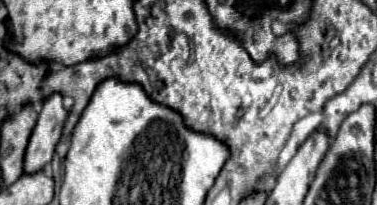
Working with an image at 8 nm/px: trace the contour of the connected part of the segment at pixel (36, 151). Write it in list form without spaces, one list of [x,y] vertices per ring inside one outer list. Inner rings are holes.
[[[53,93],[47,97],[47,101],[41,107],[37,125],[35,125],[35,135],[31,135],[27,153],[25,153],[25,173],[41,171],[55,153],[55,145],[61,139],[63,125],[67,121],[69,111],[63,105],[63,95]]]

